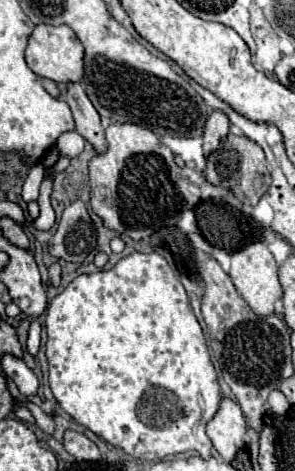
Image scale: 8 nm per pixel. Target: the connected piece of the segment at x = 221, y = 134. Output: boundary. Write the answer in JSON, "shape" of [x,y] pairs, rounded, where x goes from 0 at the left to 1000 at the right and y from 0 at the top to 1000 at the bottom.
{"shape":[[[725,236],[692,270],[692,333],[705,333],[719,321],[732,321],[773,282],[780,282],[773,248],[746,236]]]}

